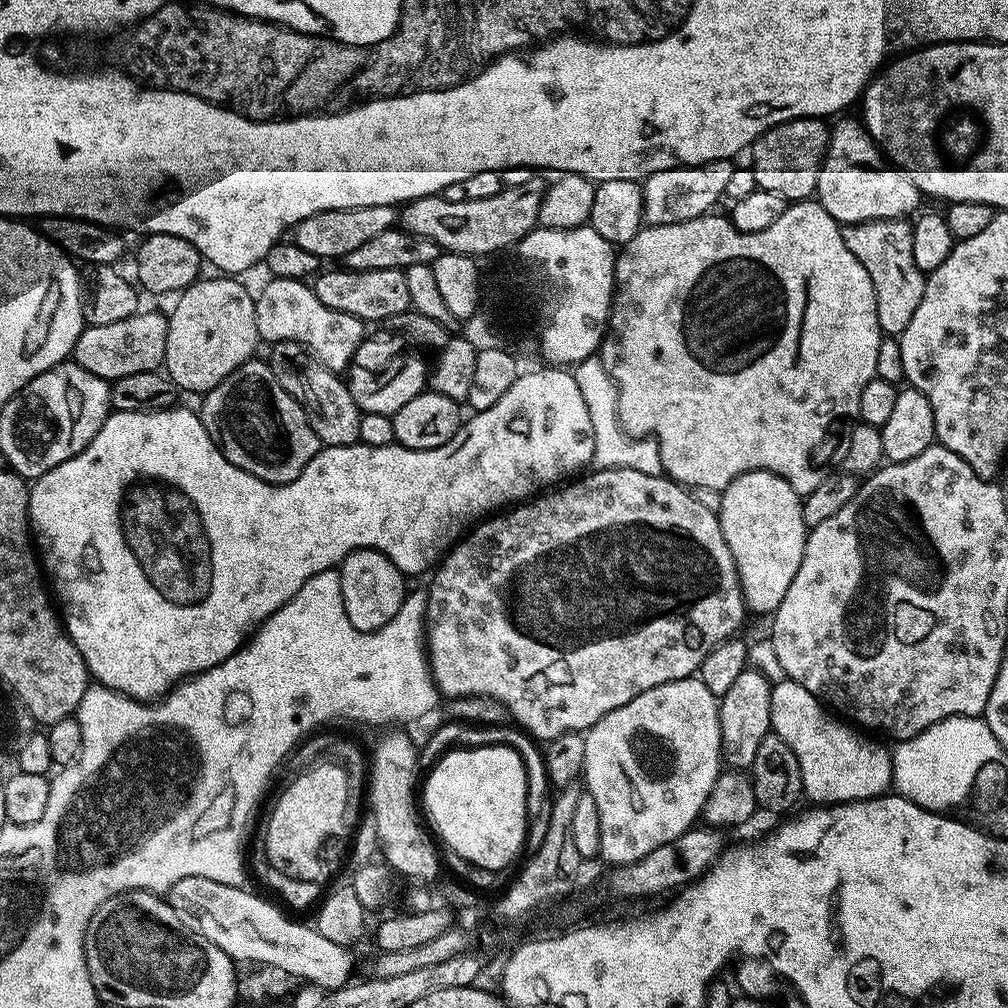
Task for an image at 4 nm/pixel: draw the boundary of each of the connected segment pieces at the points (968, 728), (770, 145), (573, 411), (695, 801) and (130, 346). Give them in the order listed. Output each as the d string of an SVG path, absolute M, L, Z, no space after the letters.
M951 716L908 740L899 741L891 749L892 754L892 788L899 795L905 796L910 802L928 809L929 812L943 813L952 810L955 804L960 804L971 797L972 784L981 765L993 760L1000 760L1006 753L998 746L998 738L990 734L990 726L978 716Z
M815 116L787 120L766 130L750 145L756 187L762 192L773 192L784 200L795 202L809 199L815 193L824 151L828 149L829 125Z
M560 366L543 367L537 372L525 371L517 376L514 386L510 386L510 390L506 390L506 394L502 394L502 398L498 398L498 402L494 402L490 410L469 415L469 420L467 417L461 423L454 438L450 438L450 442L442 446L426 450L401 448L397 443L381 448L371 448L359 442L347 444L345 448L324 446L309 462L306 470L302 470L302 474L294 478L294 482L285 484L271 484L234 466L234 462L230 462L220 453L220 447L210 438L199 415L193 409L191 412L188 408L173 406L156 411L113 411L98 430L98 434L94 434L92 441L82 451L39 476L28 493L30 532L38 549L47 583L62 613L64 631L68 633L74 646L78 646L88 667L89 677L95 683L105 684L107 688L129 696L131 700L155 702L171 692L185 678L218 666L223 660L233 656L238 649L244 647L252 633L264 621L269 620L283 604L290 602L294 594L298 594L298 590L302 590L307 580L314 578L314 574L333 571L354 549L373 548L390 558L390 562L394 562L394 566L398 566L398 570L408 578L418 575L419 572L427 573L448 549L465 535L466 530L471 529L477 522L503 509L505 505L515 506L527 501L541 490L551 489L587 469L592 464L594 454L594 430L590 426L590 410L586 410L586 402L582 402L582 390L578 390L578 382L571 371Z
M695 675L687 676L684 680L666 682L662 686L654 686L654 690L646 690L646 694L638 694L638 698L626 702L626 706L618 706L618 710L610 710L610 714L606 714L593 728L584 732L584 741L586 742L586 762L582 780L586 785L587 792L594 794L594 803L598 805L598 818L602 825L602 846L599 859L605 860L608 866L633 864L646 858L646 854L650 854L650 850L658 850L658 846L666 846L666 842L674 842L674 838L687 832L701 819L706 798L710 798L716 780L722 771L720 701L714 694L710 694L710 690L706 690L706 686Z
M141 310L122 322L110 322L110 326L88 326L78 338L71 359L82 370L90 370L98 378L113 382L130 374L157 371L163 365L166 350L168 318L162 311Z

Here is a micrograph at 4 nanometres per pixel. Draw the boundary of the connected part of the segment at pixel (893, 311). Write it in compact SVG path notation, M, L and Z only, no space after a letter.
M871 220L865 224L845 224L842 228L846 247L870 274L874 282L874 298L878 306L878 326L888 338L899 338L910 326L918 302L922 302L922 290L926 273L918 270L914 262L914 234L912 225L903 220Z

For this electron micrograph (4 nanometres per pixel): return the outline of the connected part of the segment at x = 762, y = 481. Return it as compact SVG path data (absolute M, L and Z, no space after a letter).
M747 472L722 489L718 515L726 546L730 546L738 570L747 611L775 613L782 598L786 598L786 590L790 590L790 582L794 582L794 574L798 574L798 566L802 566L802 554L808 541L809 529L804 527L804 505L800 493L792 489L790 482L772 472Z

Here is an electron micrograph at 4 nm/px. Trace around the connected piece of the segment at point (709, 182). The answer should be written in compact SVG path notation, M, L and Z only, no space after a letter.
M715 160L709 164L690 164L670 170L658 170L643 177L644 224L662 226L674 222L686 222L690 218L711 213L715 209L712 207L724 196L733 167L732 160Z

